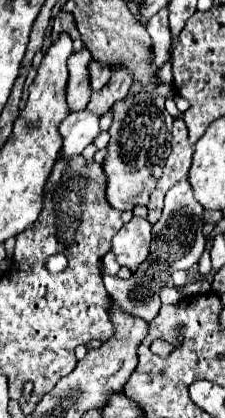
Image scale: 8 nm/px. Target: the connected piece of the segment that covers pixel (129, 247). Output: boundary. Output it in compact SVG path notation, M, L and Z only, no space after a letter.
M133 217L125 223L111 241L111 251L117 257L121 267L127 267L135 273L139 265L147 259L151 245L151 223L141 217Z

